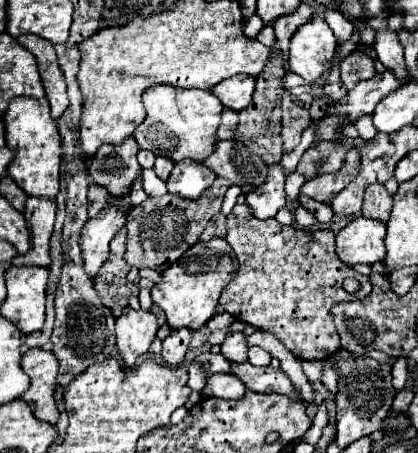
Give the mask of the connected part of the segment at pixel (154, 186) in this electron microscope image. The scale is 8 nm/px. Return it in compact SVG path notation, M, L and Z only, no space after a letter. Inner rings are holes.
M144 169L144 179L142 179L144 191L148 197L162 197L168 193L166 183L162 179L158 179L158 175L152 169Z

